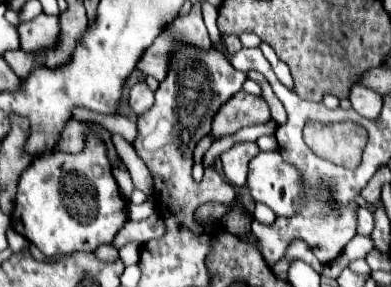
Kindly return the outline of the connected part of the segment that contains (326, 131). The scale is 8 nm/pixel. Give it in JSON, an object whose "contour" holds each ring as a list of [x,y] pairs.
{"contour":[[[309,123],[303,129],[303,137],[315,155],[347,169],[355,169],[359,165],[367,143],[367,131],[352,123],[335,123],[334,127]]]}

